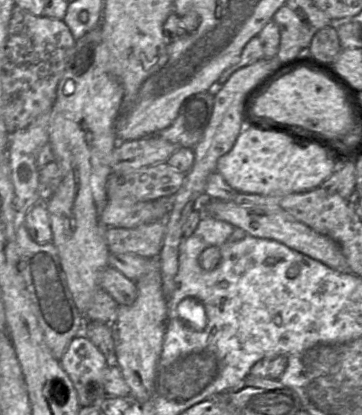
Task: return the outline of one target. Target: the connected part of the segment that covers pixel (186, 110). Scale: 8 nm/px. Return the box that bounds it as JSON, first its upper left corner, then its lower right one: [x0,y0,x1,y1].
[156,92,215,149]

